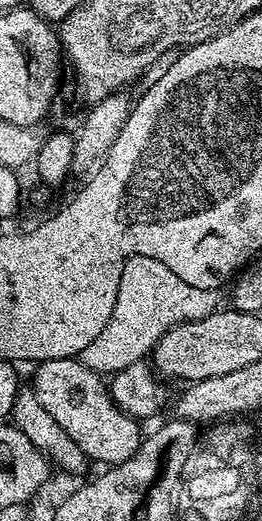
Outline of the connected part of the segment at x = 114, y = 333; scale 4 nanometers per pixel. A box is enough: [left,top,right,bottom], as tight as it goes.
[81,255,220,365]

